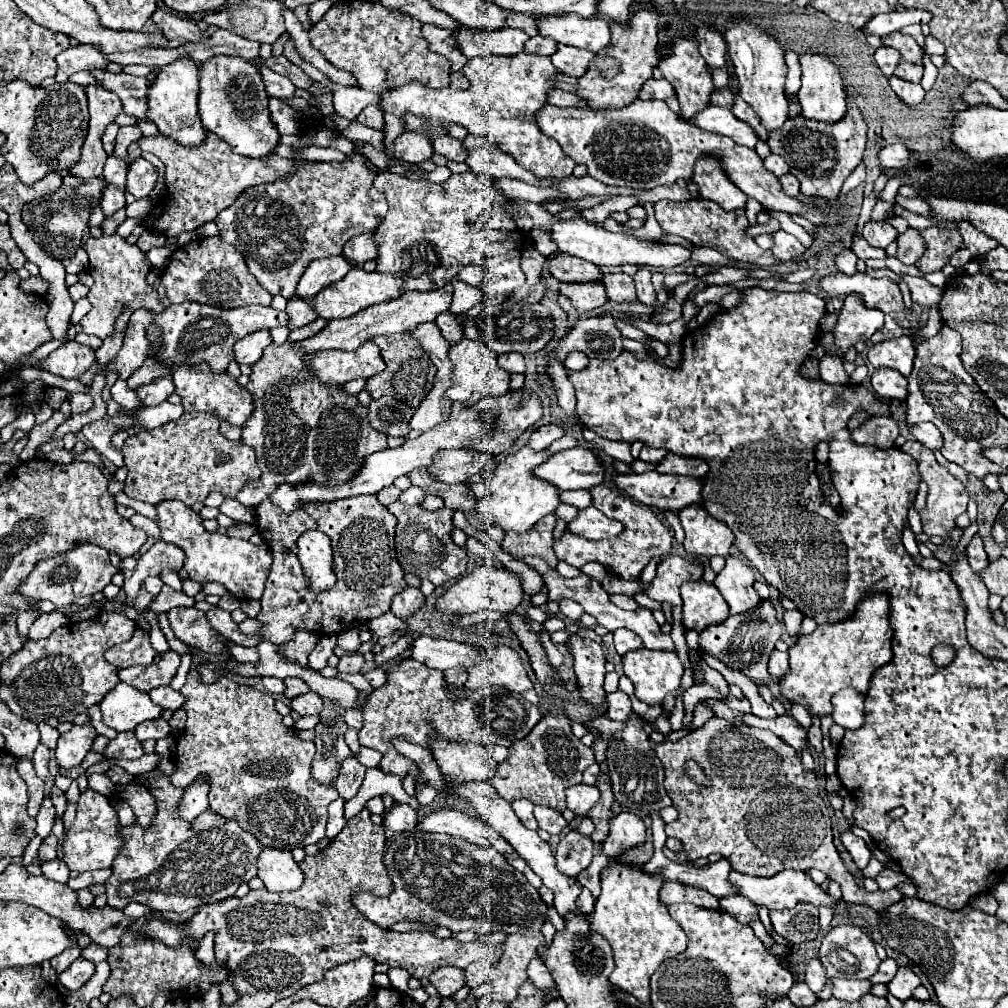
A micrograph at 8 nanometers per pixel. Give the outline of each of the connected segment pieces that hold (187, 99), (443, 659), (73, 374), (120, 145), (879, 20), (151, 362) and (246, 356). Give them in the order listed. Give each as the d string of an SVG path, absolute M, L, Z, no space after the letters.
M181 58L173 64L163 66L155 82L149 88L149 100L147 100L149 120L159 128L163 136L173 138L175 142L183 146L199 146L207 138L207 132L197 112L197 96L199 96L199 76L197 74L199 74L197 64L193 60Z
M421 636L409 646L411 658L417 662L427 664L429 668L447 670L447 668L469 668L471 658L477 654L471 646L451 642L451 640L437 640L431 636Z
M67 342L39 364L63 378L79 378L85 370L89 370L93 362L95 362L93 348L79 342Z
M123 126L117 134L117 140L115 140L115 150L113 150L113 156L115 158L127 158L127 146L135 140L139 140L143 134L139 130L139 126Z
M907 8L903 12L889 12L889 14L875 14L861 30L865 34L877 34L877 36L889 36L891 32L897 32L903 26L909 24L927 24L931 20L931 14L917 8Z
M147 358L145 364L137 370L137 374L133 374L133 378L127 380L127 384L129 384L131 390L135 390L137 386L147 384L147 382L151 382L153 378L165 376L165 374L169 374L169 370L167 370L165 366L161 366L161 364L157 362L157 358Z
M259 330L259 332L253 332L253 334L247 334L245 338L241 338L235 346L233 346L233 352L235 352L235 360L239 364L255 364L263 350L271 344L271 334L269 330Z

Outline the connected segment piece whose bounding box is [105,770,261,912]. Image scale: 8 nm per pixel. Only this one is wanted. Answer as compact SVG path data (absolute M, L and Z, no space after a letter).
M157 770L139 776L143 784L149 778L149 792L157 800L157 816L147 830L139 824L121 828L125 846L113 862L113 874L105 882L107 904L125 908L129 902L141 902L153 910L185 912L201 904L225 900L237 892L237 886L257 876L257 854L261 844L253 834L245 832L235 820L227 820L207 810L193 822L179 818L177 800L183 796L181 788L171 786L165 774Z

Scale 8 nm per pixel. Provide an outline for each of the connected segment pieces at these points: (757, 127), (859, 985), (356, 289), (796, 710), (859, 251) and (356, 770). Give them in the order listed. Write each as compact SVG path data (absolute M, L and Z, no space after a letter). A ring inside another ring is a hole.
M735 94L735 100L733 100L733 106L731 106L731 112L737 116L737 118L741 118L743 122L747 122L757 134L759 134L759 138L761 140L767 140L769 138L769 132L761 126L761 122L759 122L759 118L757 118L757 114L747 106L747 102L745 100L741 100L737 94Z
M833 978L833 996L845 1002L857 1002L863 994L871 992L871 982L869 980L841 980Z
M353 268L349 270L349 274L345 278L341 278L339 282L331 284L329 288L321 290L317 296L307 298L315 312L325 318L325 320L333 320L333 318L349 318L353 314L357 314L363 308L369 308L373 304L381 304L381 302L389 302L401 296L401 278L393 278L391 274L381 274L381 272L365 272L363 268Z
M793 704L793 706L791 706L791 714L793 714L793 718L795 718L805 730L811 728L811 716L809 716L809 712L807 712L803 706Z
M853 238L851 250L857 254L857 258L867 260L867 258L887 258L887 252L881 248L873 248L865 242L865 238Z
M349 756L343 762L343 766L339 770L339 776L337 776L337 782L335 782L339 798L343 798L345 802L351 800L357 794L357 790L361 788L363 778L365 778L365 766L359 764L353 756Z

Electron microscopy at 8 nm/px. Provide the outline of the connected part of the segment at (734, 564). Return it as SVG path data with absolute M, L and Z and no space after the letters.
M727 556L725 560L727 564L713 584L729 604L729 614L743 614L757 608L763 600L753 590L753 570L739 558Z

